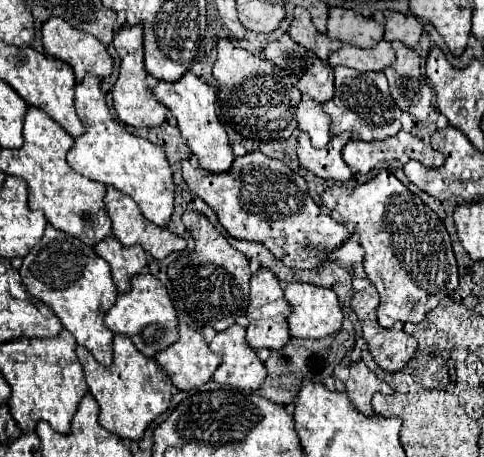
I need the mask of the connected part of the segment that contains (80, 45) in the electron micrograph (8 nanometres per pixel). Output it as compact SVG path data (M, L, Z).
M51 17L49 21L43 23L43 27L41 27L41 41L43 41L43 49L45 49L47 55L57 57L57 59L61 59L61 61L65 61L65 63L69 63L73 67L77 81L83 81L83 77L87 73L103 79L107 75L111 75L111 71L113 71L113 59L107 53L105 45L101 41L97 41L93 35L71 27L61 17Z

